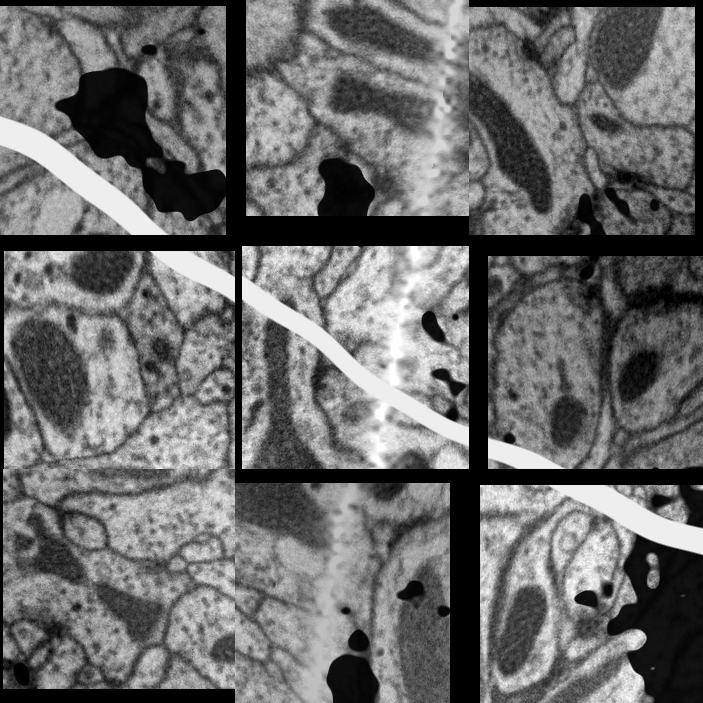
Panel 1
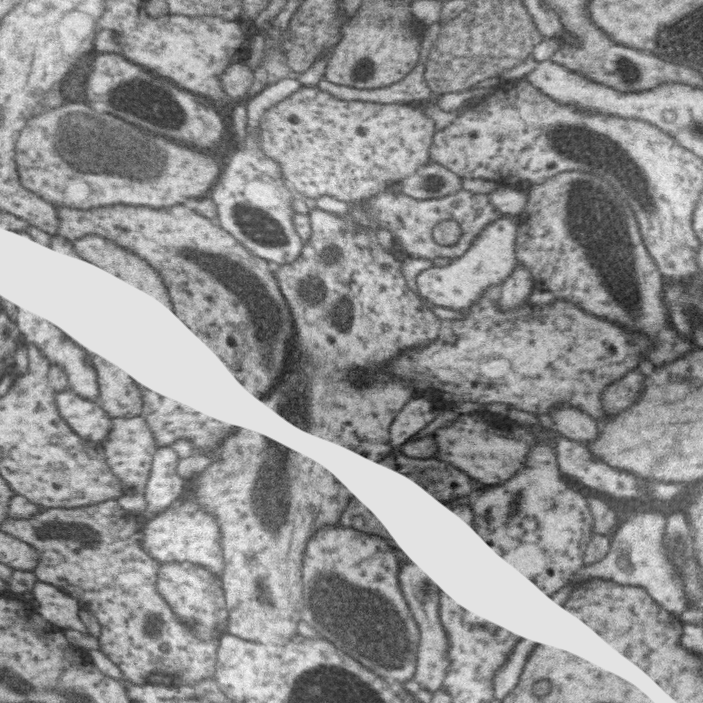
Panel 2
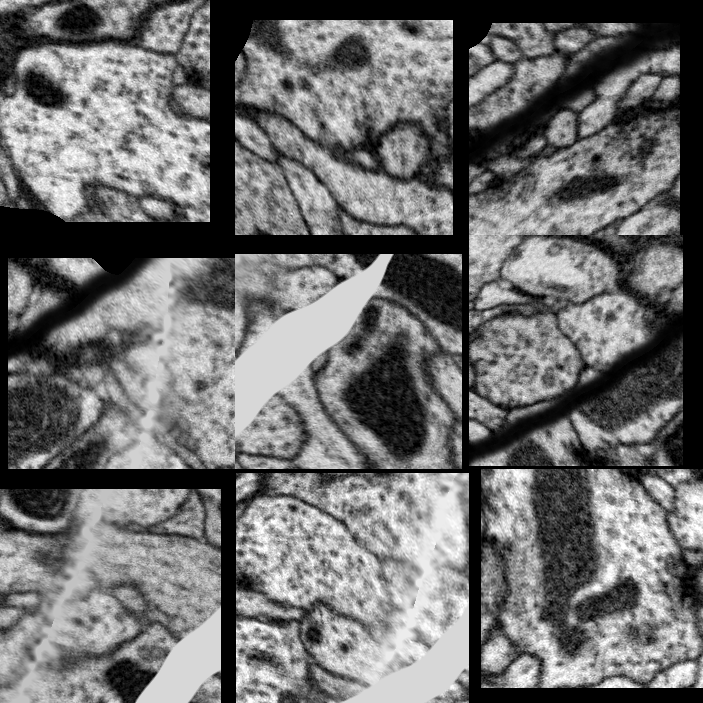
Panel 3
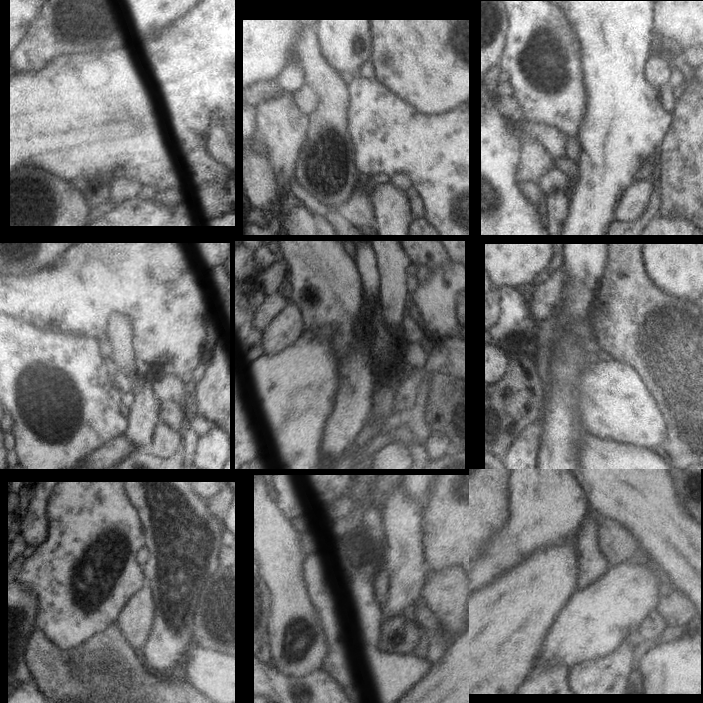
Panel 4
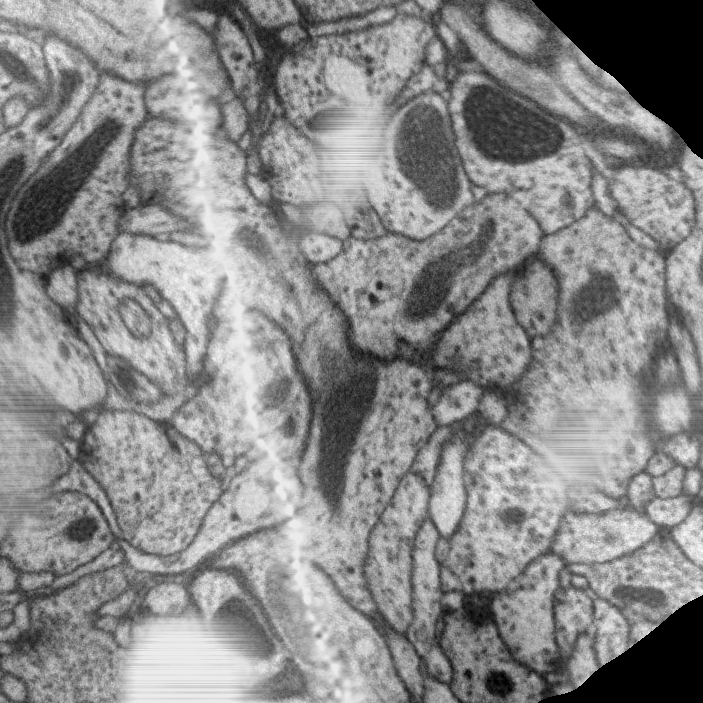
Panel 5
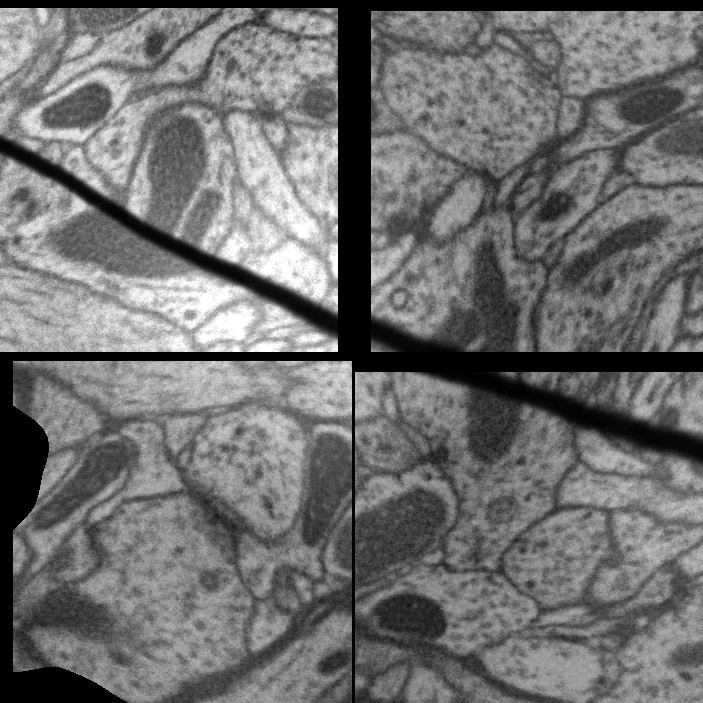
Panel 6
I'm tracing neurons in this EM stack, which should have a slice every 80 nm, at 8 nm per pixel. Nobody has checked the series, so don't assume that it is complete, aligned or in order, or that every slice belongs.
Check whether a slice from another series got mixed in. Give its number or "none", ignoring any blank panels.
4

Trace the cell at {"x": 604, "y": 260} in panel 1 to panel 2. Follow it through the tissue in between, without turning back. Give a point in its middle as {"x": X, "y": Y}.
{"x": 256, "y": 207}

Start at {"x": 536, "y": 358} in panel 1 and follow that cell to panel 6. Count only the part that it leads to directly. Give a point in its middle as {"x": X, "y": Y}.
{"x": 492, "y": 115}

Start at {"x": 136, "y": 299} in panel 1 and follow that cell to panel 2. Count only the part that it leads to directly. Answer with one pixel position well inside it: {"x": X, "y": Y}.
{"x": 436, "y": 480}

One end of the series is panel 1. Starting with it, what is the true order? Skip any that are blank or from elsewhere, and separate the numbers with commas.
1, 5, 2, 6, 3

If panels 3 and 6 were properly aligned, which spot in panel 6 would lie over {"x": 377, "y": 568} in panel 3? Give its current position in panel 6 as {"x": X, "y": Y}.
{"x": 408, "y": 119}

